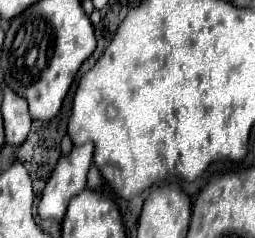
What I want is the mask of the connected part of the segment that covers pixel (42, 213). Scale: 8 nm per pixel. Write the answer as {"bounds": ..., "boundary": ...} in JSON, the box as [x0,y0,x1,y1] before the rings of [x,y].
{"bounds":[37,142,93,222],"boundary":[[[87,142],[83,146],[75,146],[69,156],[63,156],[57,162],[41,194],[41,202],[37,208],[39,218],[43,220],[49,218],[57,222],[63,220],[69,200],[81,194],[87,186],[87,170],[91,166],[91,158],[93,158],[93,142]]]}

